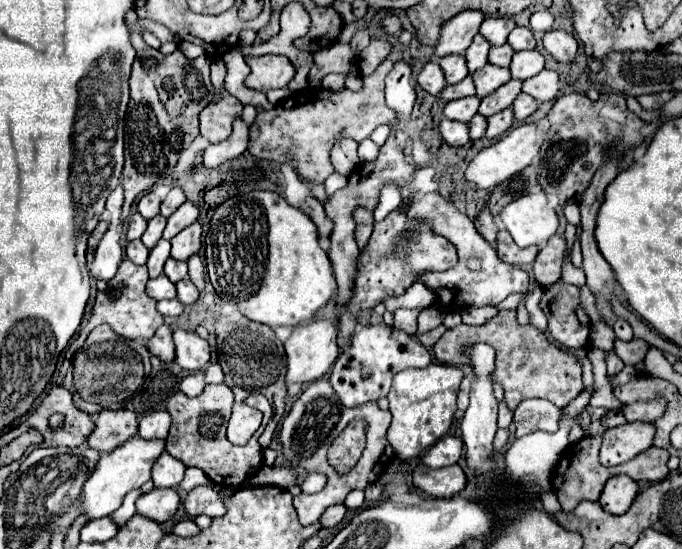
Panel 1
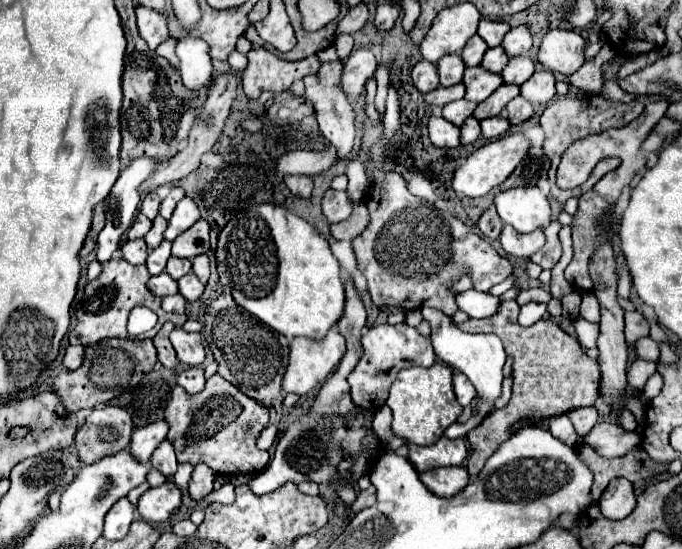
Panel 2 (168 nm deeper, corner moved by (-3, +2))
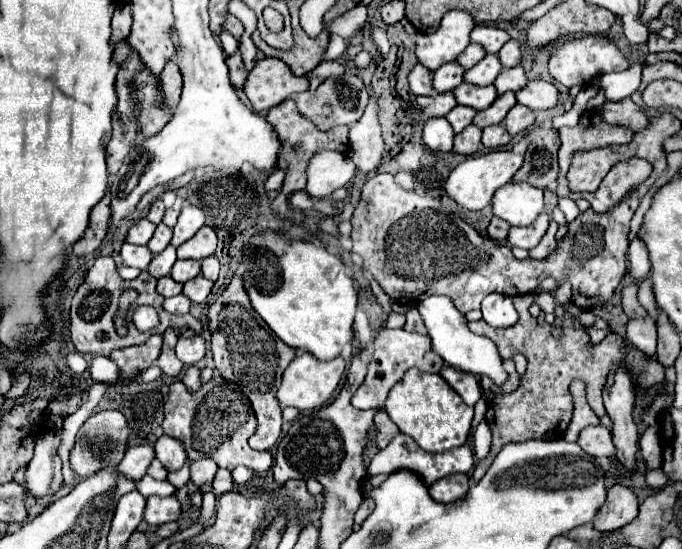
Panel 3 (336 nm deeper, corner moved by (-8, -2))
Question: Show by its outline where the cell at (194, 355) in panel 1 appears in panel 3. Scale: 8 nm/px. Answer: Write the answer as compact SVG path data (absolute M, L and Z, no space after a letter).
M194 336L194 338L178 338L176 344L176 356L182 360L184 366L194 366L198 364L206 354L204 348L204 338Z

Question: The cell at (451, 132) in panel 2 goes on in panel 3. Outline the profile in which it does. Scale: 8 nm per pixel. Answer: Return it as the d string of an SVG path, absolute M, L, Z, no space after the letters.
M428 118L424 126L424 144L436 152L450 152L454 146L454 130L446 118Z

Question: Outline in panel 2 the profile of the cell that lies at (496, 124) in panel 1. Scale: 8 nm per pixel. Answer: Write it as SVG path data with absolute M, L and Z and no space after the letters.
M493 116L493 118L481 120L481 132L483 132L483 138L487 138L487 140L501 138L503 134L509 132L509 128L511 128L511 124L507 122L505 116Z

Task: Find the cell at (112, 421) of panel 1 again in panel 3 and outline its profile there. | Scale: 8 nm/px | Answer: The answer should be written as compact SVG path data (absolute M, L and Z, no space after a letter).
M104 410L104 412L92 414L84 422L84 426L80 428L80 432L76 436L76 446L70 452L72 470L80 478L86 478L86 476L98 472L100 468L106 468L110 464L118 464L124 458L124 452L128 448L128 434L130 434L130 428L128 428L128 422L126 422L122 412Z

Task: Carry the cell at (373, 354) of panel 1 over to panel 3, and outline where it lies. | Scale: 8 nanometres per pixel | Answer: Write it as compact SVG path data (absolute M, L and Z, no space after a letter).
M382 328L378 332L378 336L374 338L374 354L368 364L368 374L366 374L364 384L356 390L356 394L352 398L352 406L360 408L360 410L370 410L370 408L382 410L392 386L404 376L406 370L410 370L414 366L424 372L438 372L444 366L444 360L440 356L436 356L436 352L432 350L428 336L422 336L416 332L406 332L406 330Z

